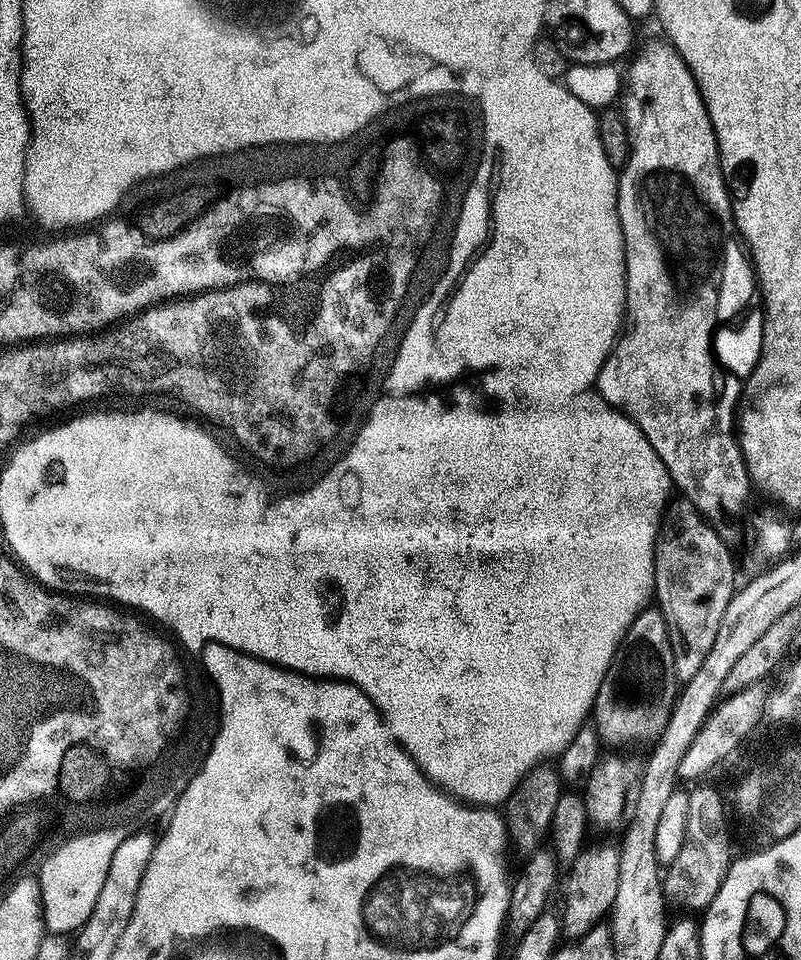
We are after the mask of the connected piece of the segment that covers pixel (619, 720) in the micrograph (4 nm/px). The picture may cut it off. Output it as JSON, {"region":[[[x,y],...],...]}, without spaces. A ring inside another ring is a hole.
{"region":[[[645,606],[641,609],[624,635],[619,655],[628,656],[628,661],[623,664],[623,659],[618,658],[609,664],[596,695],[596,703],[590,711],[601,741],[608,743],[609,740],[612,746],[620,746],[616,744],[623,740],[644,740],[647,736],[659,735],[668,721],[668,713],[674,703],[672,647],[659,607]]]}

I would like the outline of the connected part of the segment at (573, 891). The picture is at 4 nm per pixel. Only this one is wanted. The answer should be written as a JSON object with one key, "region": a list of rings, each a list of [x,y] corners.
{"region":[[[589,843],[580,849],[571,861],[568,881],[564,884],[564,908],[562,907],[562,932],[565,937],[579,938],[585,935],[609,915],[618,894],[620,873],[620,849],[616,844]]]}

